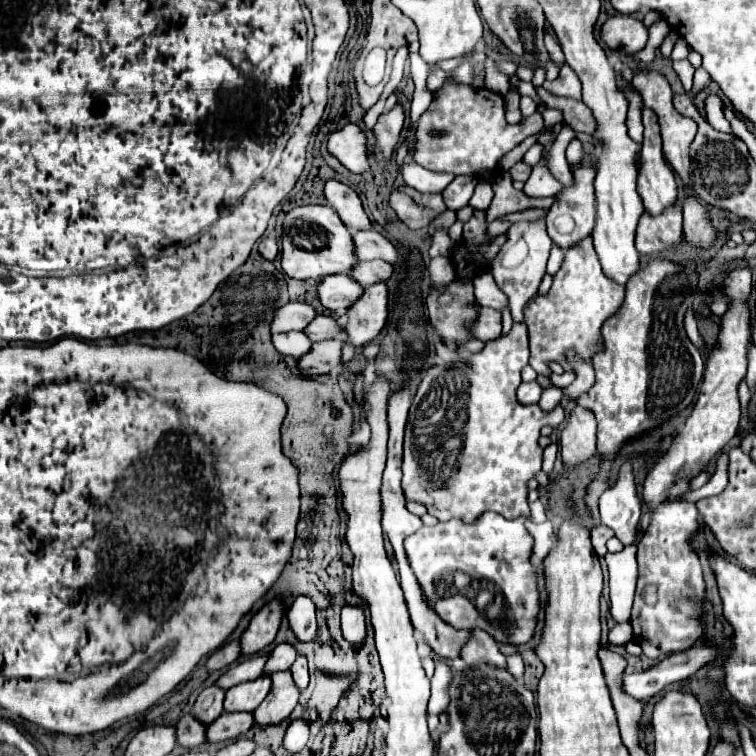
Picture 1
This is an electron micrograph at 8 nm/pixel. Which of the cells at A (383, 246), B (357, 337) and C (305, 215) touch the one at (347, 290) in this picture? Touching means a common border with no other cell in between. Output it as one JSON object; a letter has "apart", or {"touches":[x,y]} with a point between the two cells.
{"A":"apart","B":{"touches":[354,304]},"C":{"touches":[333,275]}}

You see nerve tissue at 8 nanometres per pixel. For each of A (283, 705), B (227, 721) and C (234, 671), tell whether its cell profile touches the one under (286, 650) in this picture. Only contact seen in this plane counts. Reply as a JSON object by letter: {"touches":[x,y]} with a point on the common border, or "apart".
{"A":{"touches":[280,669]},"B":"apart","C":{"touches":[267,661]}}

